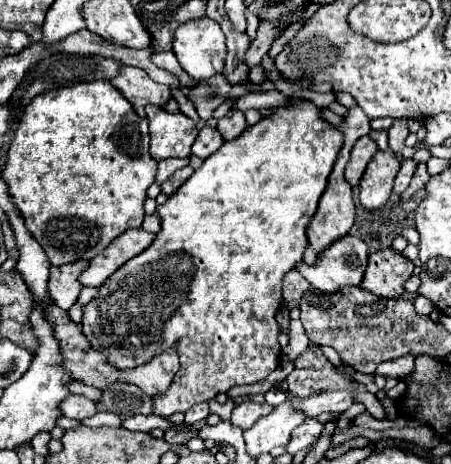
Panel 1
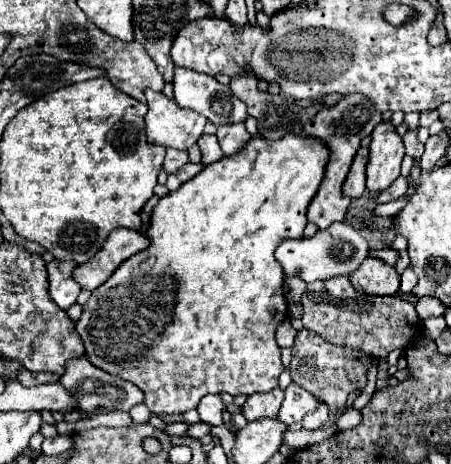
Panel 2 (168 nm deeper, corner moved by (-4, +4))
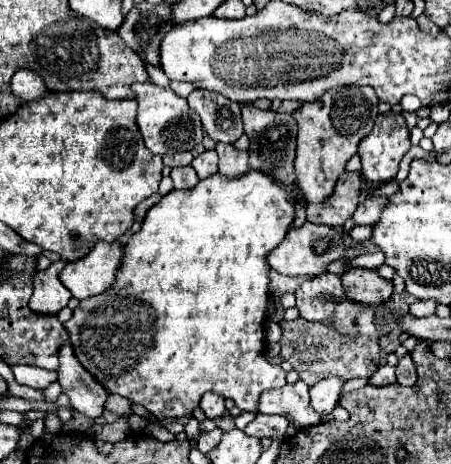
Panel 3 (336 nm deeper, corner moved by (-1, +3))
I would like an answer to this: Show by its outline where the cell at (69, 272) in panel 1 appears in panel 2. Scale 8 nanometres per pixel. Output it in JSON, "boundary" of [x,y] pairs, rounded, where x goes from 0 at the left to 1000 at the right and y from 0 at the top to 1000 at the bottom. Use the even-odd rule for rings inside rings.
{"boundary":[[[115,560],[111,569],[102,569],[106,603],[111,603],[111,642],[137,668],[151,668],[169,651],[169,638],[182,625],[177,612],[160,599],[164,578],[169,578],[169,569],[160,569],[160,565]]]}

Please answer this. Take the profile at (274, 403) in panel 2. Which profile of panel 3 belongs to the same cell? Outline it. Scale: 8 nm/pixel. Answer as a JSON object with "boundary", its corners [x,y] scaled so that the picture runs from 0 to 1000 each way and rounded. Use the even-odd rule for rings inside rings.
{"boundary":[[[659,821],[623,838],[596,838],[579,851],[574,890],[632,894],[645,920],[690,920],[712,907],[712,894],[685,873],[685,830]]]}

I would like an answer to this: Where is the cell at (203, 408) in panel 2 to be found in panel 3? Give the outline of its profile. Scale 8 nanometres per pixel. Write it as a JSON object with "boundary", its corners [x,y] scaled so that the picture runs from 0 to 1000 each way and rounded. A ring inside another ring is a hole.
{"boundary":[[[455,847],[441,877],[455,886],[459,903],[481,903],[481,899],[490,899],[499,890],[499,860],[490,851],[481,851],[481,847]]]}

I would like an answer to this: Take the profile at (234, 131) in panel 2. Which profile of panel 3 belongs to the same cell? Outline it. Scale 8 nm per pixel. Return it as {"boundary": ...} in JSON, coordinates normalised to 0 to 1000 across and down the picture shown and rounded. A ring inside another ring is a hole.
{"boundary":[[[481,308],[477,325],[486,334],[490,377],[525,386],[525,381],[539,381],[552,369],[552,360],[548,360],[552,330],[548,325],[525,325],[517,313],[490,313],[490,308]]]}

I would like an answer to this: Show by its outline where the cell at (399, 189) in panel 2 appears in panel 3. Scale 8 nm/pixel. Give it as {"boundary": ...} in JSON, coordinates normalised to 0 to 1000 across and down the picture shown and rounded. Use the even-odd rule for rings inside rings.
{"boundary":[[[823,425],[809,429],[805,438],[796,438],[787,463],[783,463],[783,481],[787,485],[827,485],[836,476],[836,468],[845,463],[845,450],[854,446],[854,425]]]}

